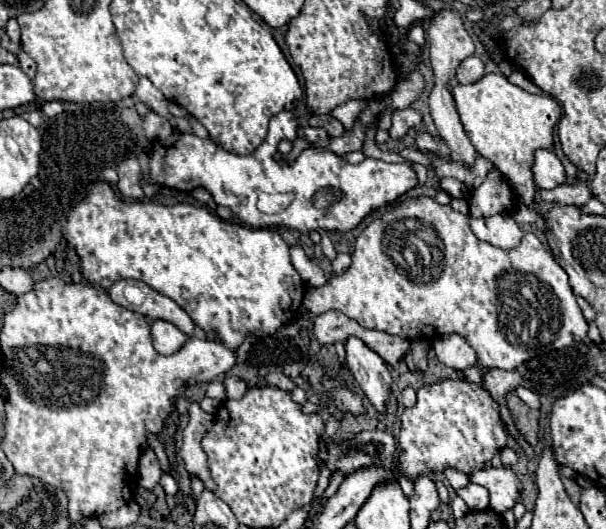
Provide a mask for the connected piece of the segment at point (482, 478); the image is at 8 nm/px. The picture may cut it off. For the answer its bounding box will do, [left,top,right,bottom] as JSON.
[469,467,521,513]

